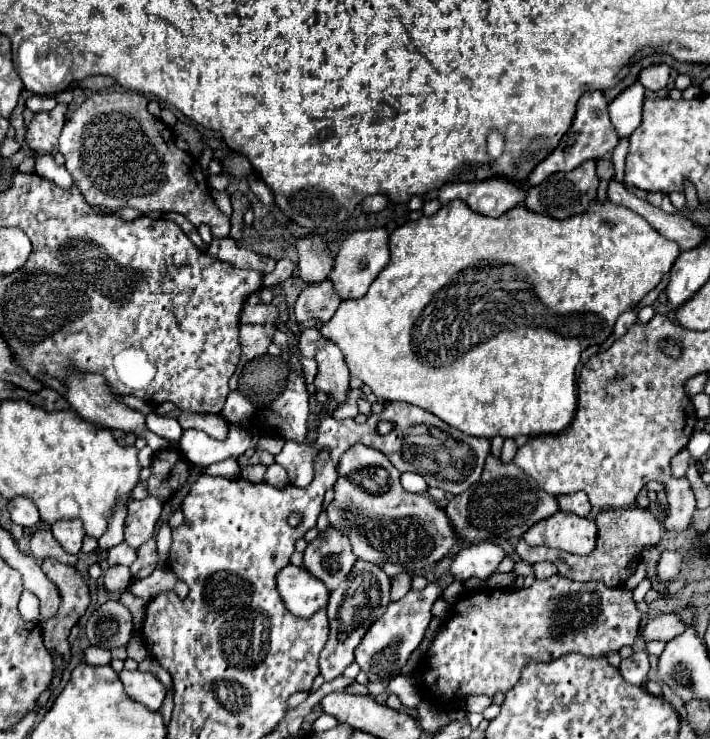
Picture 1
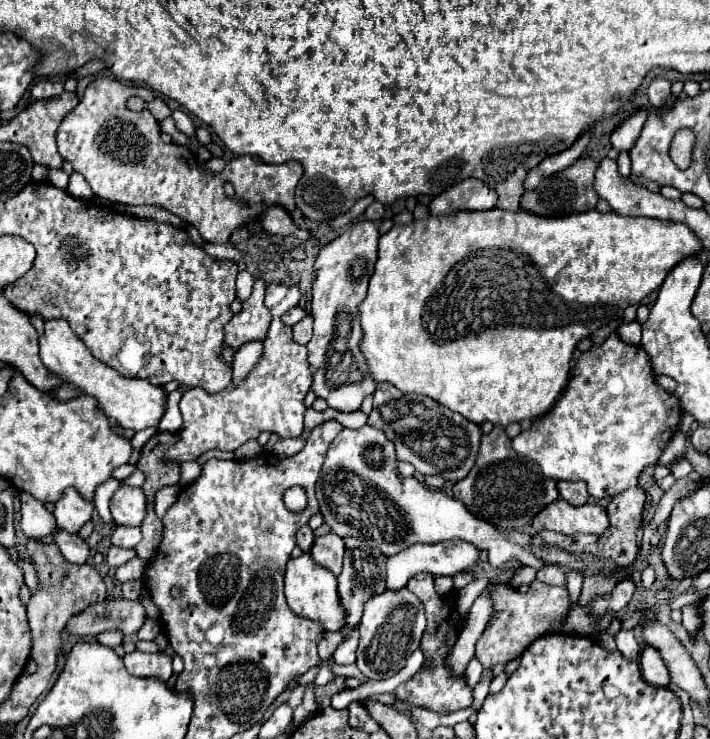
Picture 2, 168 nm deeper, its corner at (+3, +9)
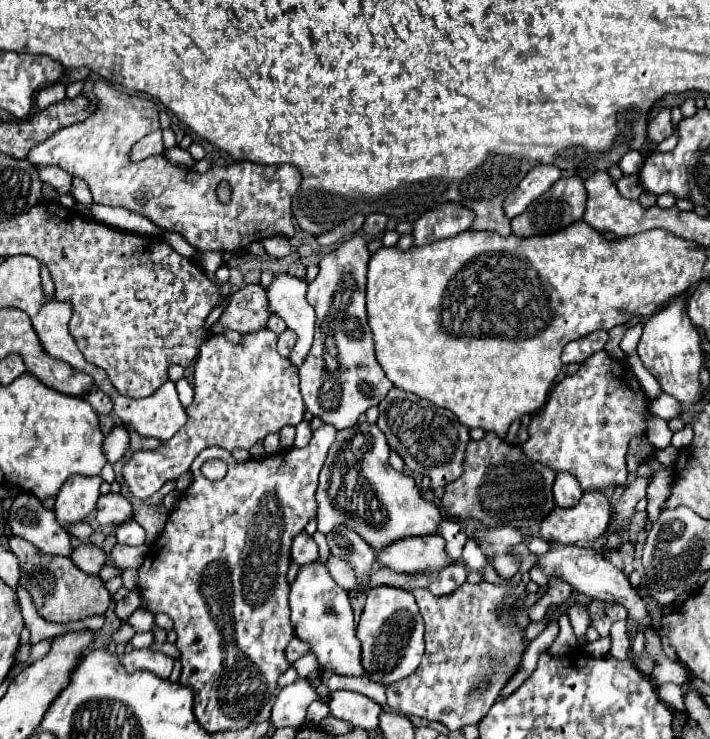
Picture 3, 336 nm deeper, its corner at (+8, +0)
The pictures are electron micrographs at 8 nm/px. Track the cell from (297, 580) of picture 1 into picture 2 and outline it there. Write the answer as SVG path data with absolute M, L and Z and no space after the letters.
M302 554L300 558L288 560L284 574L284 594L294 614L318 620L324 626L324 630L340 630L344 626L344 610L340 606L336 590L336 576L328 572L324 566L316 564L310 554Z

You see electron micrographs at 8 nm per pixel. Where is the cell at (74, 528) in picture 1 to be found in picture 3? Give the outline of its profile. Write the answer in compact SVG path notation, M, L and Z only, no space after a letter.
M75 475L63 483L55 501L55 515L59 525L65 527L67 523L79 523L95 509L102 481L99 475Z

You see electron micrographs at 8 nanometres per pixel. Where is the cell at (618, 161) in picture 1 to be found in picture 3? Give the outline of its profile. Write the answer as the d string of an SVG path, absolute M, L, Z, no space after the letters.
M637 175L621 177L619 183L617 183L617 189L627 199L639 199L639 195L643 193L643 185L639 185L639 177Z

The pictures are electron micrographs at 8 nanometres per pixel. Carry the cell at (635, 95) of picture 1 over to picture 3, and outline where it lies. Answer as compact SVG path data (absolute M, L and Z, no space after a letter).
M629 151L621 163L619 163L619 169L623 171L623 175L637 175L639 169L643 165L643 155L639 151Z

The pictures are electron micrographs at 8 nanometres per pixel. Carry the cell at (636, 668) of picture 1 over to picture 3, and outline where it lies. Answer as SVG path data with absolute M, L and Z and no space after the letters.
M615 621L611 627L611 655L615 659L627 659L631 641L627 635L627 621Z

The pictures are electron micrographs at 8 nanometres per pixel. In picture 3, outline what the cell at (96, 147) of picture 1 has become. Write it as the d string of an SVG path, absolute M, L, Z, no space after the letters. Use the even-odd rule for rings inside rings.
M103 79L95 81L93 93L99 99L97 111L85 123L63 127L43 143L35 145L27 157L31 165L35 167L59 165L71 177L79 177L89 185L95 203L119 205L131 211L139 211L147 215L157 227L165 231L181 233L199 251L235 251L253 241L263 241L275 235L281 235L285 239L293 237L291 197L301 183L301 173L299 169L295 169L295 165L259 165L251 161L241 161L229 167L211 167L207 173L197 173L193 169L177 167L169 163L163 155L153 155L139 163L133 163L129 161L129 151L135 145L135 141L159 129L159 107L149 99L133 97L123 91L117 91ZM221 181L227 181L233 189L233 197L229 199L229 203L221 203L217 199L215 191Z

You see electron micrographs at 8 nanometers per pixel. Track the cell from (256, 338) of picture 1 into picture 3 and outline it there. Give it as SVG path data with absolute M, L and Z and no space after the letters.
M247 285L231 295L225 313L213 323L213 333L223 333L227 327L239 333L253 333L265 327L269 319L269 303L261 285Z

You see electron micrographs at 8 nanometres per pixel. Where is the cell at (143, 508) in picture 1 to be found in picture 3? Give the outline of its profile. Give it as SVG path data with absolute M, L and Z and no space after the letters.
M107 493L97 501L97 521L99 525L121 525L133 515L131 503L123 495Z

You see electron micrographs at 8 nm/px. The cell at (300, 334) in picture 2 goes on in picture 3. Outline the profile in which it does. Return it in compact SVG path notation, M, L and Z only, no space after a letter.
M285 329L285 331L279 335L277 351L279 351L283 357L289 357L289 353L291 353L291 351L293 351L293 347L295 347L295 341L297 341L295 333L293 333L291 329Z

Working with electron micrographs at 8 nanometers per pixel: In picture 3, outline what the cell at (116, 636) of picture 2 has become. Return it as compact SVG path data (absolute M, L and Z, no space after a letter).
M123 623L123 625L113 633L113 641L117 641L117 643L127 643L127 641L131 641L133 635L135 635L135 629L131 629L131 625Z

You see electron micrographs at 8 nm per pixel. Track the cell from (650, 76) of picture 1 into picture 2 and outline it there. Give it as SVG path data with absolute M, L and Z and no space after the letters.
M654 78L650 82L650 88L648 88L648 96L650 96L650 106L652 108L660 108L666 104L668 96L670 96L670 82L666 78Z

